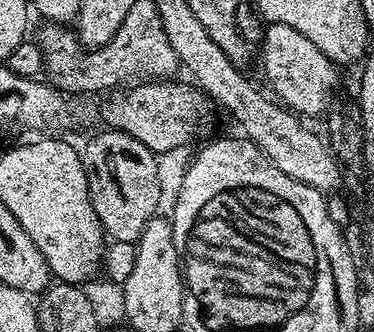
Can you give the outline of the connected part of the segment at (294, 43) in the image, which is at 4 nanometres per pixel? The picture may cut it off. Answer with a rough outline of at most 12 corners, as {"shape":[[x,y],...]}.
{"shape":[[292,25],[262,33],[262,71],[302,117],[331,110],[339,68]]}

